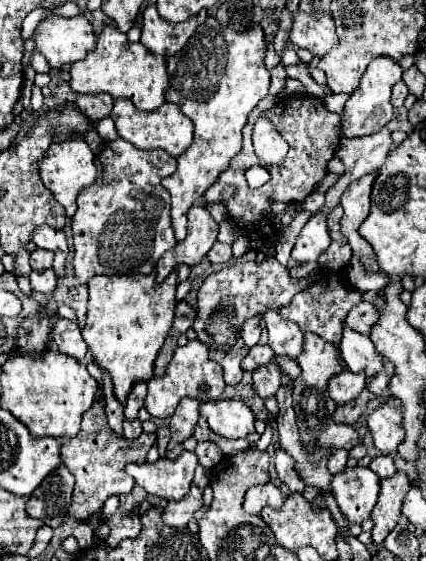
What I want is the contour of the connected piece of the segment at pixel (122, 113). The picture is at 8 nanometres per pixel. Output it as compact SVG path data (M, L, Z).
M114 99L114 109L110 117L116 123L118 135L138 149L164 149L168 155L178 157L192 143L194 125L174 103L164 103L160 109L152 113L144 113L144 111L138 111L134 105L130 105L128 99Z

